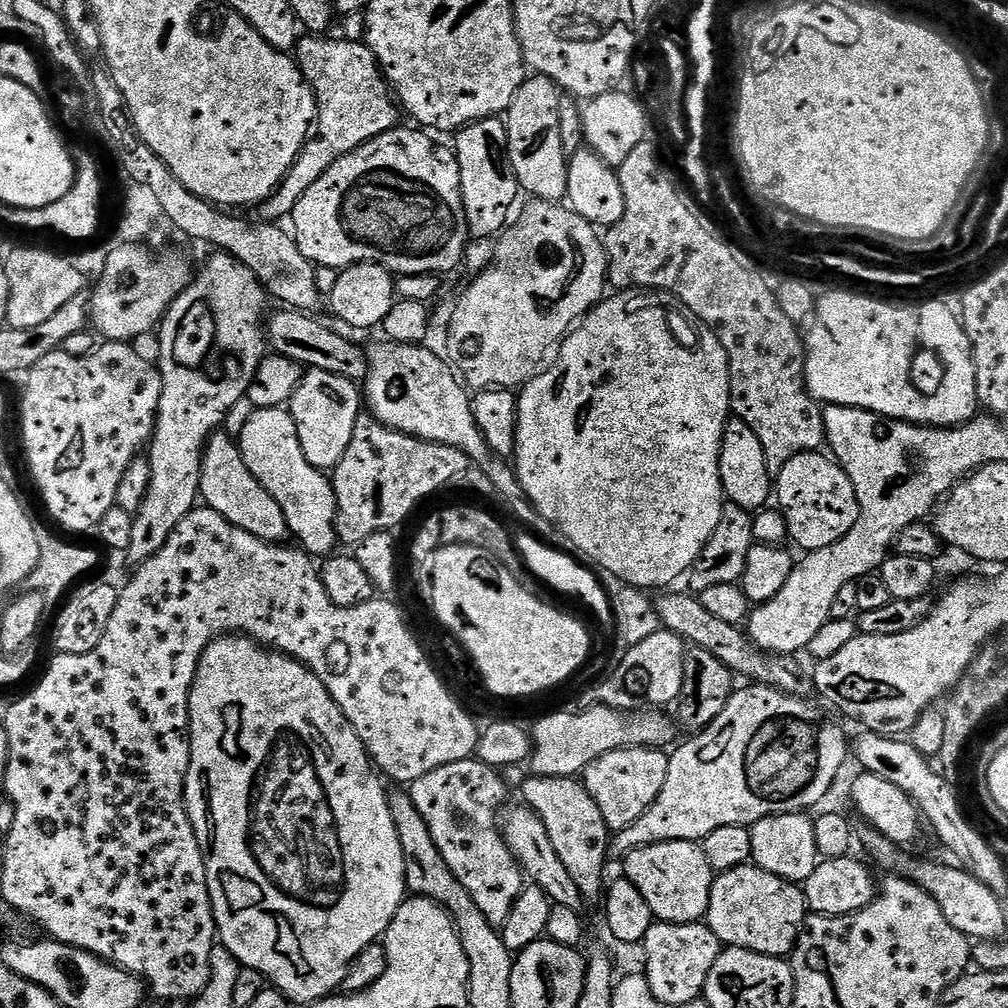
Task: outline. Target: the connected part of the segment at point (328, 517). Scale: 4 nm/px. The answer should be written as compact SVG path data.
M287 407L257 408L250 414L248 421L238 434L240 453L246 462L246 470L258 478L258 482L282 506L282 514L286 514L286 526L291 539L313 558L327 558L337 551L336 539L336 499L331 479L321 469L310 466L306 462L306 454L302 454L302 442L298 442L298 426L294 426L294 418Z

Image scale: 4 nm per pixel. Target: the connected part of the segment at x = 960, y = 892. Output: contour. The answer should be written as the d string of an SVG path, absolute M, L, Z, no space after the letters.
M864 830L858 836L858 844L868 851L867 859L885 868L883 871L888 874L895 874L904 877L905 880L914 882L926 894L930 894L942 906L942 914L946 914L946 922L954 926L963 936L978 940L1000 940L1004 932L1004 908L1000 905L1001 897L991 892L986 885L973 876L971 872L965 872L959 866L951 868L948 864L935 864L932 860L915 860L907 856L901 845L886 838L881 832L875 830Z

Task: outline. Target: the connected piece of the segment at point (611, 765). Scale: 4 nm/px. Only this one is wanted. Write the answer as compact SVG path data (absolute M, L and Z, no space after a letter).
M619 748L610 754L602 754L582 773L584 788L598 802L598 810L602 810L602 818L613 833L618 833L626 826L638 822L642 814L658 798L662 790L662 782L666 782L668 756L654 748Z

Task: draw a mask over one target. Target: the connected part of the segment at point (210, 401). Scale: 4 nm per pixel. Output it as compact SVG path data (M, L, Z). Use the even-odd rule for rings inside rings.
M212 254L204 265L199 265L188 289L168 308L168 313L158 325L160 332L160 360L158 367L162 378L162 394L158 402L156 429L146 448L146 458L150 462L150 490L139 512L132 517L134 530L130 533L130 546L126 559L132 566L154 558L162 546L174 534L178 522L186 518L200 500L200 467L204 457L204 447L209 437L227 421L239 400L248 395L250 382L266 355L266 293L258 278L245 264L240 264L233 256Z

